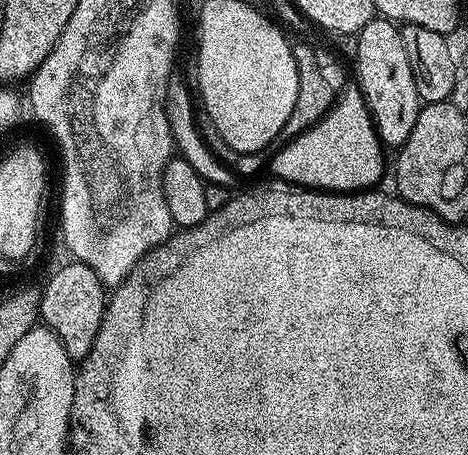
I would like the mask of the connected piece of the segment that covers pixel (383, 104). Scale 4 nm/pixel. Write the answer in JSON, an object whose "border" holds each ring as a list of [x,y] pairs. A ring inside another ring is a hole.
{"border":[[[375,18],[363,26],[358,38],[356,83],[365,95],[369,112],[373,116],[373,125],[377,127],[377,136],[382,145],[390,149],[400,148],[415,127],[415,118],[419,118],[423,102],[415,90],[415,74],[411,70],[411,61],[407,59],[407,46],[403,46],[401,28],[391,20]]]}

